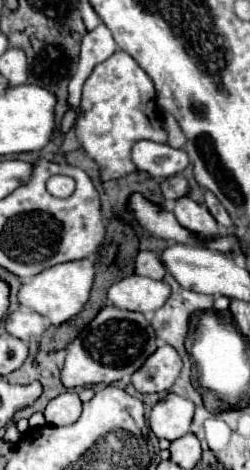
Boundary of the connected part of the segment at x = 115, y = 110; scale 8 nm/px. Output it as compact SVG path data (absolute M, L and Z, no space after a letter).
M117 49L107 61L95 65L83 85L83 99L75 121L77 141L101 169L101 179L119 179L137 171L131 163L131 145L139 139L167 143L163 117L155 111L145 111L145 105L155 101L155 85L141 65L123 49Z

